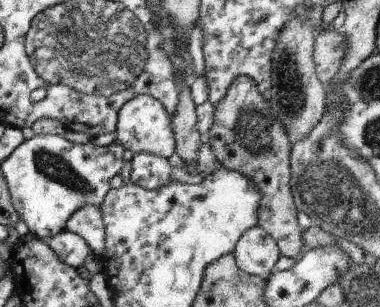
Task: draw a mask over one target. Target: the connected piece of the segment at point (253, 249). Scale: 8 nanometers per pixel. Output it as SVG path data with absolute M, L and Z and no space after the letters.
M257 225L243 231L234 246L232 255L240 271L262 278L272 272L279 257L275 241Z

